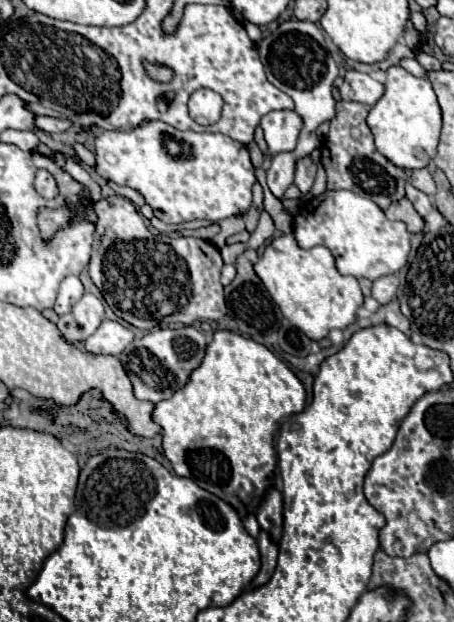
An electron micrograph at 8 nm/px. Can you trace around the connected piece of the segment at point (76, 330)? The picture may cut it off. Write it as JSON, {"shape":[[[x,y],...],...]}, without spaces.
{"shape":[[[85,293],[71,313],[59,317],[57,327],[67,341],[83,343],[87,337],[91,337],[97,331],[103,319],[105,319],[103,303],[95,295]]]}

